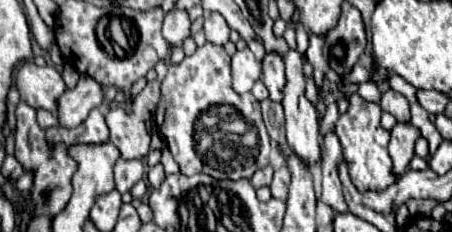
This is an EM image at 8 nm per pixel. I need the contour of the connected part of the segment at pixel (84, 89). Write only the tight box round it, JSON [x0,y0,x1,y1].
[55,75,103,129]

